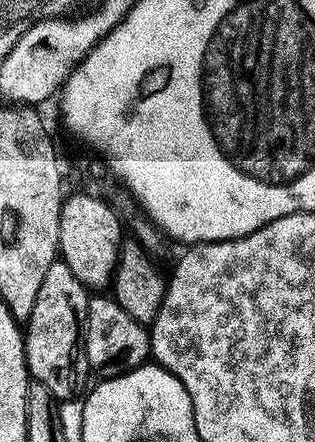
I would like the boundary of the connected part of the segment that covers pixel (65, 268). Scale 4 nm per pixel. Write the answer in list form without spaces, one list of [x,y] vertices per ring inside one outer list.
[[[58,259],[52,264],[50,272],[42,282],[42,291],[38,293],[38,299],[34,305],[34,315],[26,323],[25,355],[28,356],[31,380],[37,385],[46,387],[46,391],[50,391],[50,395],[54,395],[60,403],[73,400],[80,395],[80,392],[83,394],[84,384],[87,383],[88,377],[90,378],[82,340],[82,323],[88,320],[89,300],[89,289],[81,283],[78,275],[74,275],[74,271],[70,271],[70,267],[63,259]]]

